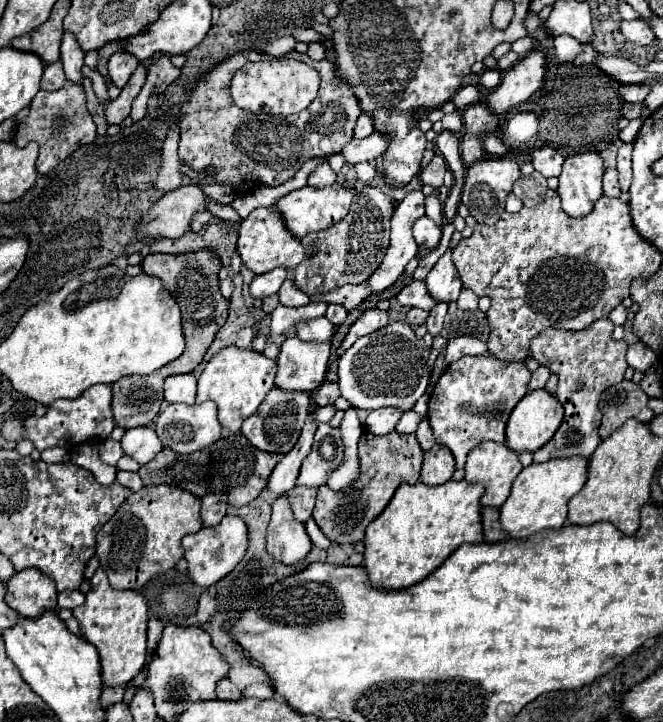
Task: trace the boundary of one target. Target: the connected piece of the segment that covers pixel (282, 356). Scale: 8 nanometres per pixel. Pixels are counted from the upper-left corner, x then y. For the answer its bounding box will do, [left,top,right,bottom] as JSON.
[275,334,332,390]

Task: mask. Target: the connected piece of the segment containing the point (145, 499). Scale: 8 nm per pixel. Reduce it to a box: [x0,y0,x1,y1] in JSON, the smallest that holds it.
[95,486,203,590]

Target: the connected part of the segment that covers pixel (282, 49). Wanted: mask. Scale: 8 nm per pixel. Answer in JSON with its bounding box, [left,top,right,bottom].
[257,36,297,56]

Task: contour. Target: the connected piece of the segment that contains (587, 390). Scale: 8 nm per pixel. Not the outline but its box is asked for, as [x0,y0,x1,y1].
[531,318,627,462]

